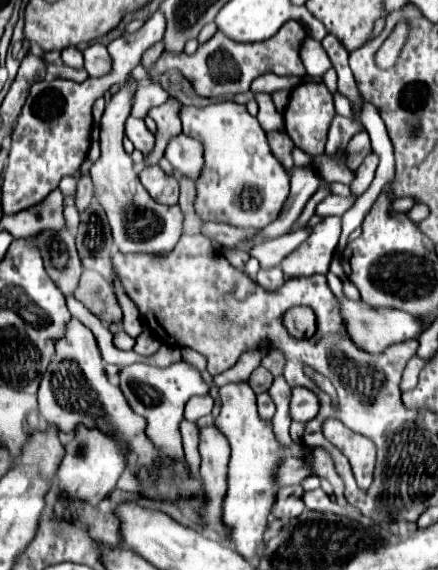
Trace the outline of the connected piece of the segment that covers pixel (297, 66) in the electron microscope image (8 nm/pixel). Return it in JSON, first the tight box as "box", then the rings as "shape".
{"box":[149,20,307,96],"shape":[[[287,20],[279,28],[275,36],[263,42],[253,42],[253,44],[239,44],[227,38],[223,32],[217,32],[209,42],[201,44],[193,56],[183,54],[163,54],[155,68],[149,70],[153,78],[161,76],[167,70],[177,68],[185,78],[193,82],[193,88],[199,96],[223,96],[223,94],[239,94],[239,92],[249,92],[251,82],[265,74],[273,72],[279,76],[305,76],[303,62],[299,60],[299,48],[303,44],[303,36],[307,36],[303,24],[297,20]]]}

